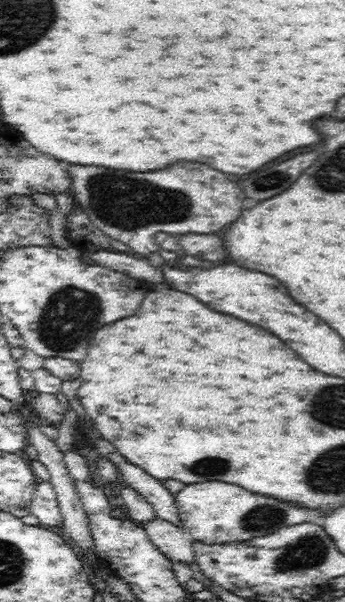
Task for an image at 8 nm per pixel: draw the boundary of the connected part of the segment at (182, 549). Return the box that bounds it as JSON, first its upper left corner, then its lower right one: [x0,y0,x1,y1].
[143,517,195,565]

